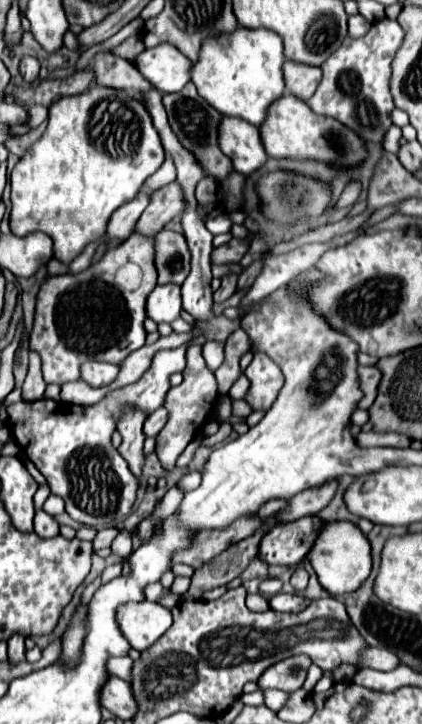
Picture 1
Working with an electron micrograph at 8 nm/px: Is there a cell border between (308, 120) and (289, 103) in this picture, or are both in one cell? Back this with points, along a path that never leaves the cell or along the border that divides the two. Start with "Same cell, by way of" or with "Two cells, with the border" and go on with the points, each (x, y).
Same cell, by way of (300, 110)

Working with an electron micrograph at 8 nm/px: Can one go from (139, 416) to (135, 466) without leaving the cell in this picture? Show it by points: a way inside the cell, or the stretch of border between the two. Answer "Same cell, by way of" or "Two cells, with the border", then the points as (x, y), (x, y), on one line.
Same cell, by way of (137, 442)

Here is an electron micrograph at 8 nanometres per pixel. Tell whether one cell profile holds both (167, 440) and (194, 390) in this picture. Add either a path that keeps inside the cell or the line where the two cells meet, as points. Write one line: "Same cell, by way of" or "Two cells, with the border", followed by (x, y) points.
Same cell, by way of (178, 414)

